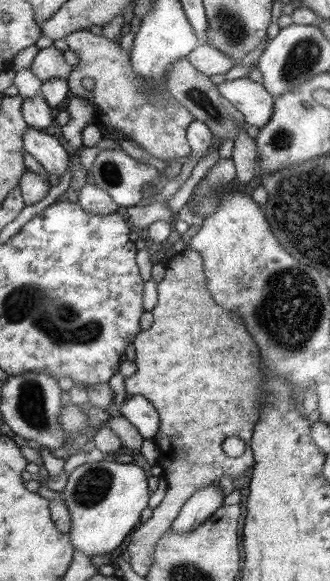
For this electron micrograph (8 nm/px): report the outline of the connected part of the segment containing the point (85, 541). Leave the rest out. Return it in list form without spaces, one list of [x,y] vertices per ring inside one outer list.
[[[88,459],[78,466],[69,476],[68,483],[63,492],[66,506],[71,512],[72,528],[69,533],[74,549],[85,552],[87,555],[110,554],[118,548],[130,530],[140,522],[142,510],[148,506],[148,477],[146,472],[133,463],[117,463],[116,461],[94,461]]]

